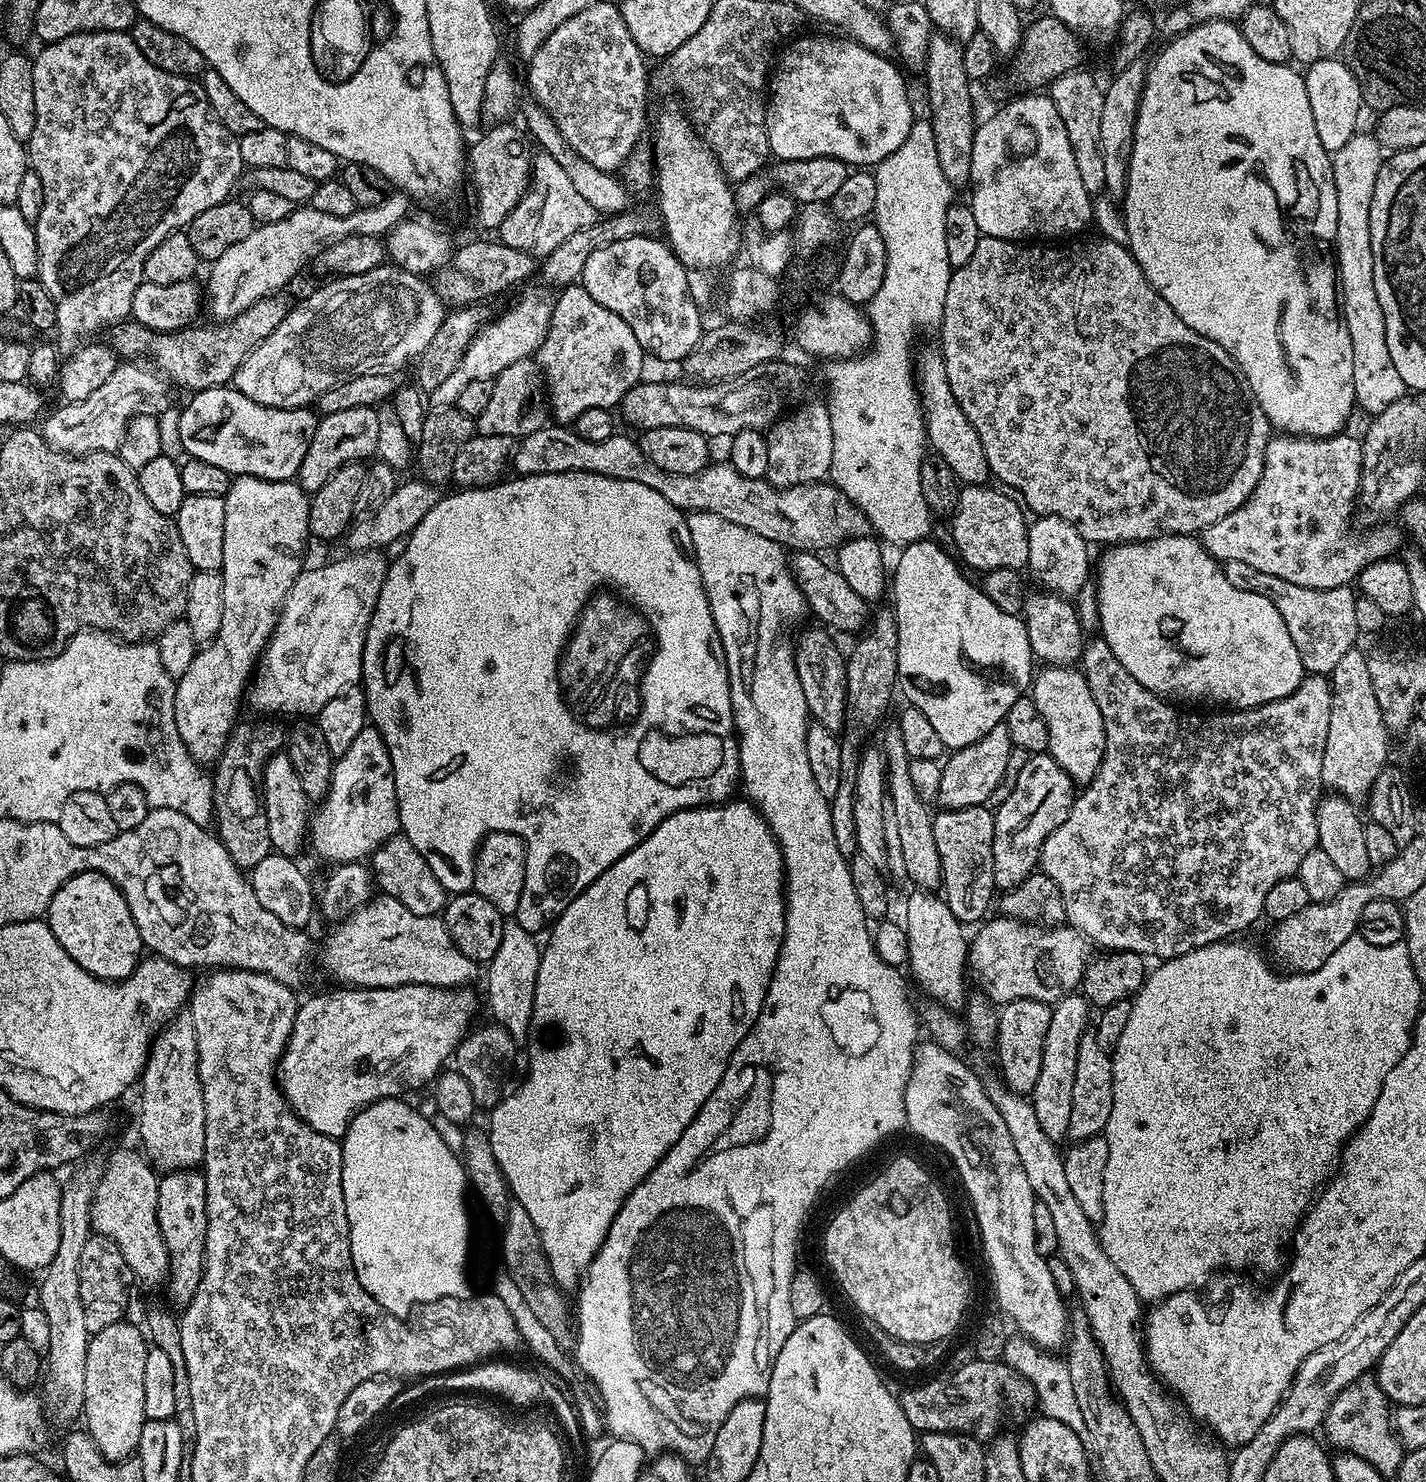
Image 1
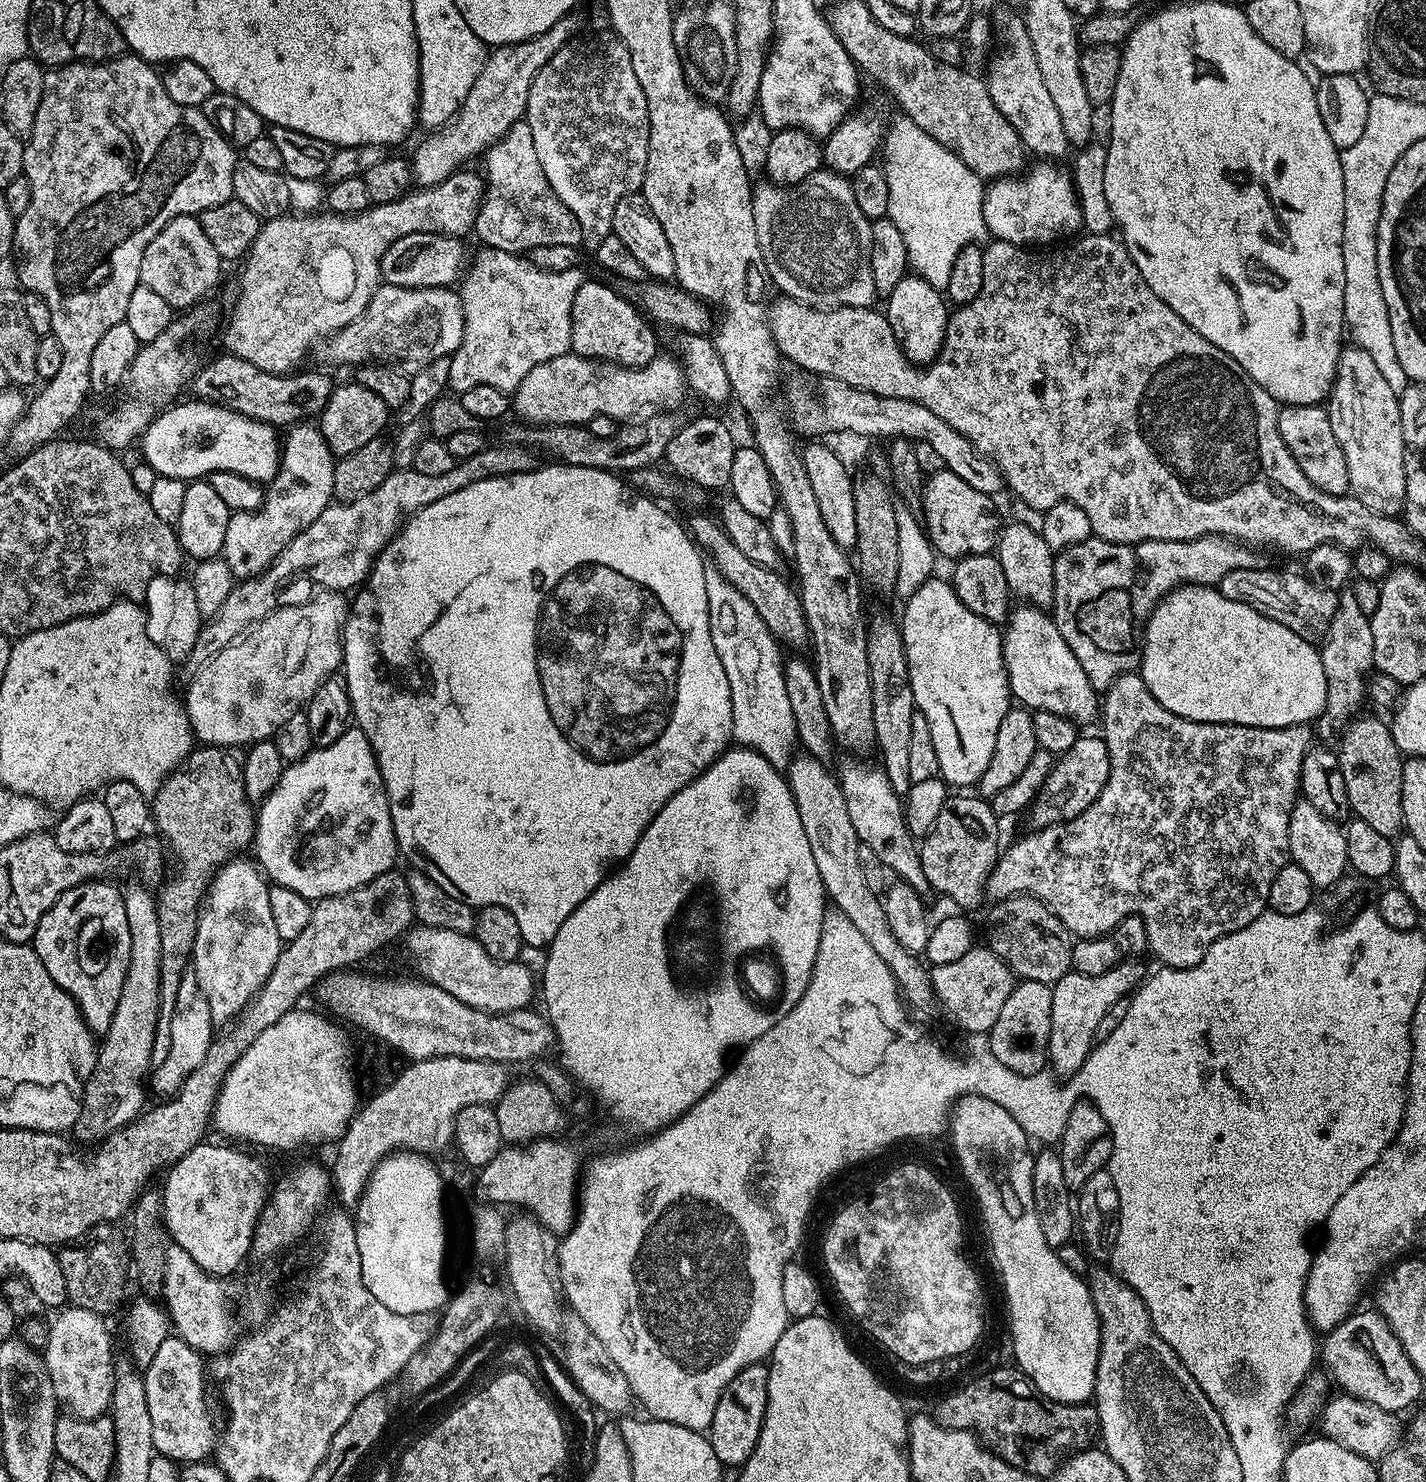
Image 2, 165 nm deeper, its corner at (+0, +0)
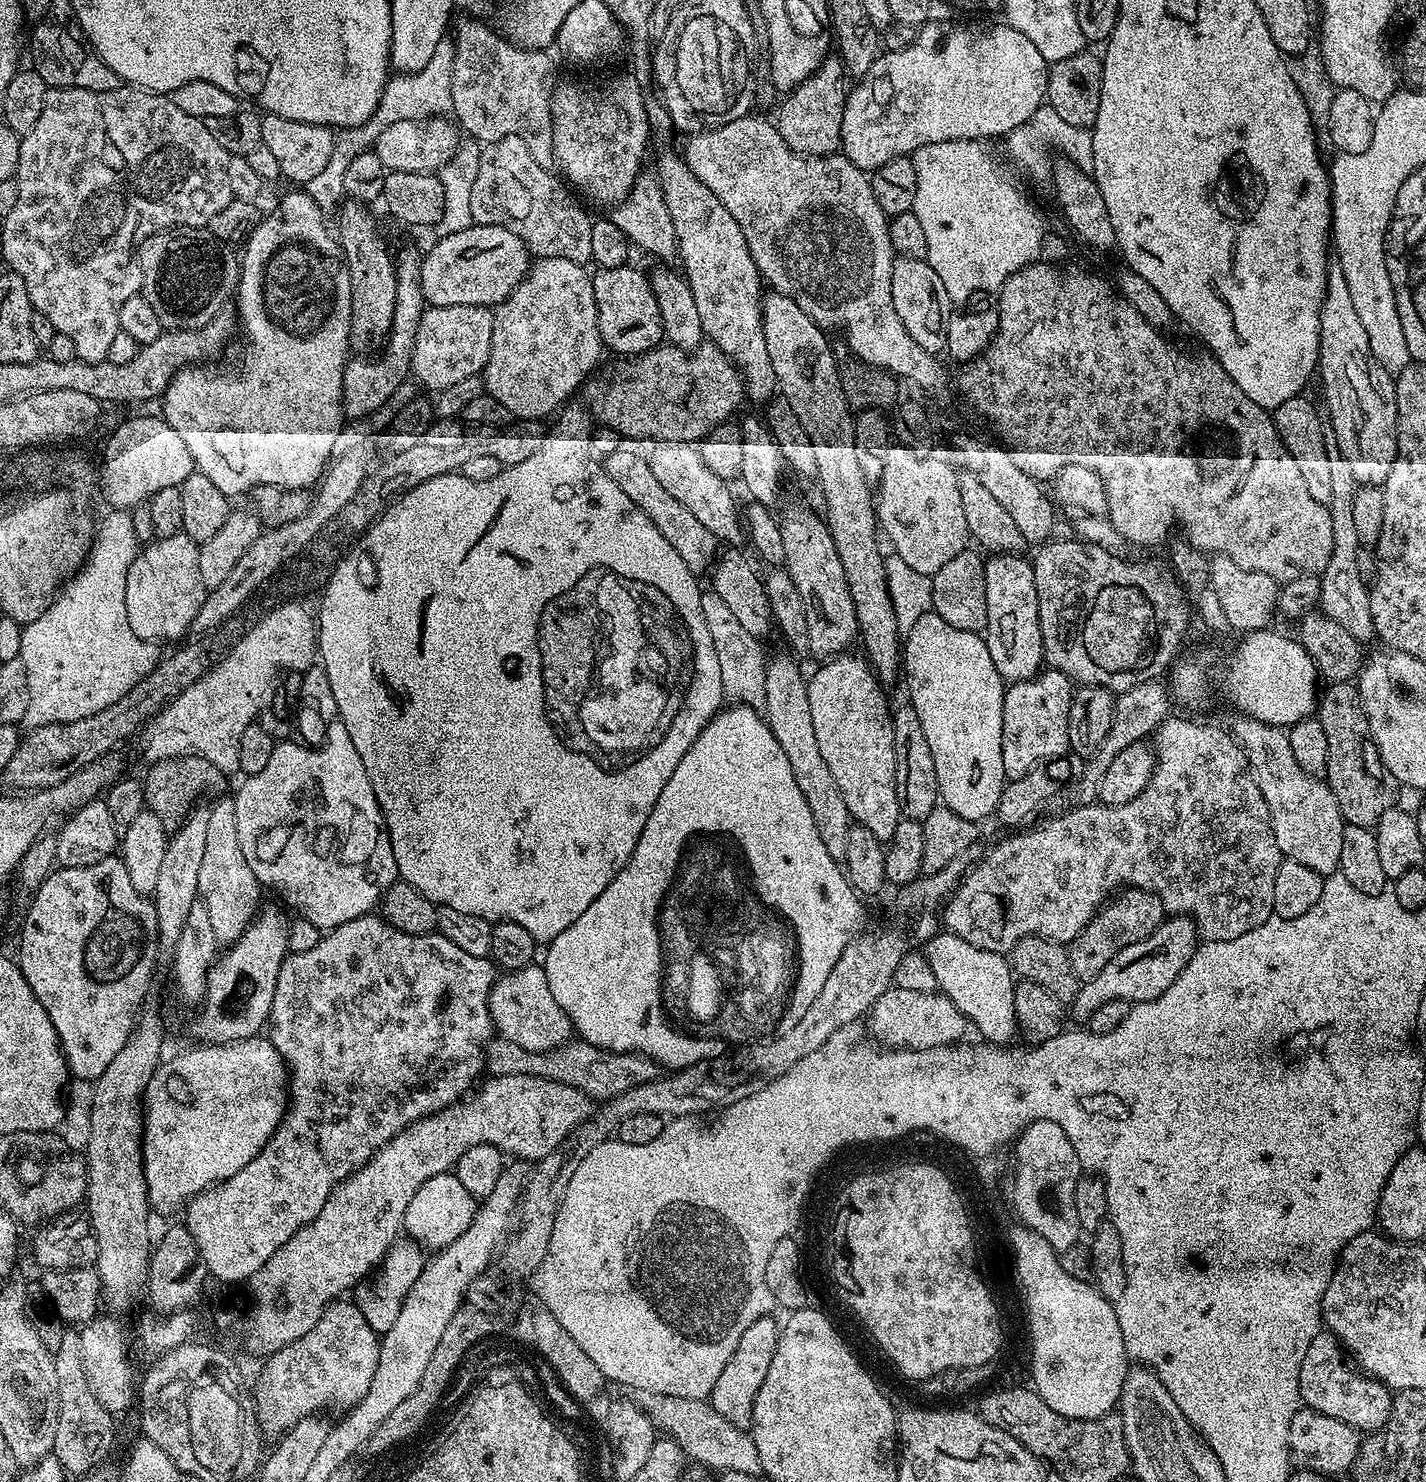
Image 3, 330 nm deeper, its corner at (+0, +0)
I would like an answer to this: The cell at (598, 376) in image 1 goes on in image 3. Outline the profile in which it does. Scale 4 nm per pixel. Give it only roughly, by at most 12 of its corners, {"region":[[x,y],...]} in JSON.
{"region":[[649,273],[592,276],[603,347],[628,358],[665,339]]}

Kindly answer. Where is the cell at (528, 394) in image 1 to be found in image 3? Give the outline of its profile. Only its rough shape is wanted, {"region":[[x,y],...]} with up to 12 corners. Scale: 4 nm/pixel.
{"region":[[718,345],[657,346],[592,396],[624,438],[696,444],[745,403]]}

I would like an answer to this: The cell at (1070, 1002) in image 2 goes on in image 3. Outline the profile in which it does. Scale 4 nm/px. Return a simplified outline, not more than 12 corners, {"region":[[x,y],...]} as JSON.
{"region":[[1189,916],[1165,919],[1081,983],[1070,1012],[1158,998],[1198,947]]}

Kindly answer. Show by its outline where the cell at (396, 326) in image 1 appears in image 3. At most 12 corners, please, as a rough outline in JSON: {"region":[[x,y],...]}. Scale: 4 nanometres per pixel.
{"region":[[425,307],[411,375],[440,393],[484,371],[494,312]]}

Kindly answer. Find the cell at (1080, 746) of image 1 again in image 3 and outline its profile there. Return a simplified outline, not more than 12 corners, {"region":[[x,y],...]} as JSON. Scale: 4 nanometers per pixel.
{"region":[[985,559],[986,639],[1005,682],[1045,667],[1031,559]]}

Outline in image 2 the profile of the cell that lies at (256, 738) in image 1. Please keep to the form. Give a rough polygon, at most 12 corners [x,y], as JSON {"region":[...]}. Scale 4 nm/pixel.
{"region":[[193,750],[150,803],[164,1024],[212,877],[255,841],[241,753]]}

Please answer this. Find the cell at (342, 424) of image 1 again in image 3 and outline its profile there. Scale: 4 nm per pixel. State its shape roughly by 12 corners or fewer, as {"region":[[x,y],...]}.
{"region":[[421,249],[396,262],[392,331],[379,354],[349,359],[344,415],[378,410],[409,379],[426,301]]}

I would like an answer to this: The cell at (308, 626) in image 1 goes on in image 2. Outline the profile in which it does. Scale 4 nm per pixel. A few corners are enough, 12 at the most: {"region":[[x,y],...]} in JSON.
{"region":[[349,601],[277,607],[191,677],[201,745],[275,737],[344,663]]}

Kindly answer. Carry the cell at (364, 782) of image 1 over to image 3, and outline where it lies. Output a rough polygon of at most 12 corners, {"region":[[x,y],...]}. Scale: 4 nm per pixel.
{"region":[[346,726],[234,793],[265,889],[331,930],[397,883]]}

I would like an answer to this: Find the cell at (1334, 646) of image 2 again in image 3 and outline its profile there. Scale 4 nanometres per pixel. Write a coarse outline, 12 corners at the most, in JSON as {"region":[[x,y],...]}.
{"region":[[1325,435],[1334,550],[1319,573],[1319,611],[1356,640],[1373,639],[1369,585],[1358,574],[1357,490]]}

